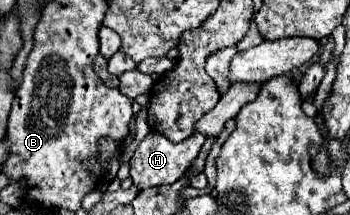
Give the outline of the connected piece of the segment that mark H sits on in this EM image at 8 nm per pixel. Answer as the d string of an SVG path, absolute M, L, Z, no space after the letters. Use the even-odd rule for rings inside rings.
M151 131L139 143L139 147L137 147L137 151L133 153L133 159L131 159L131 179L133 179L135 187L137 189L149 189L149 187L175 183L191 167L193 159L197 157L197 153L203 147L203 143L205 143L203 135L191 135L181 143L171 143L167 137Z

